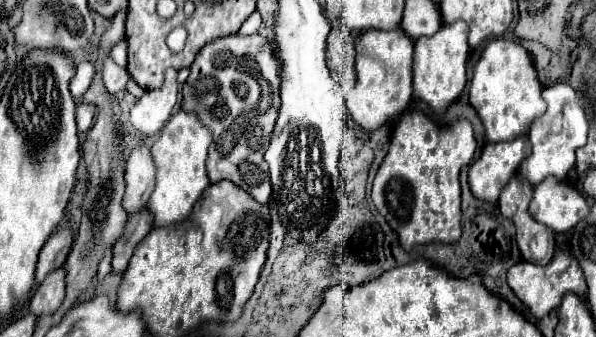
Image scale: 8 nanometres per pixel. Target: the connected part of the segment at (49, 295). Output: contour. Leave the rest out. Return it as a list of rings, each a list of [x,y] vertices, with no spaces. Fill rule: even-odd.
[[[59,268],[43,280],[35,296],[29,300],[29,314],[33,314],[35,318],[49,316],[61,306],[63,298],[65,298],[65,270]]]

